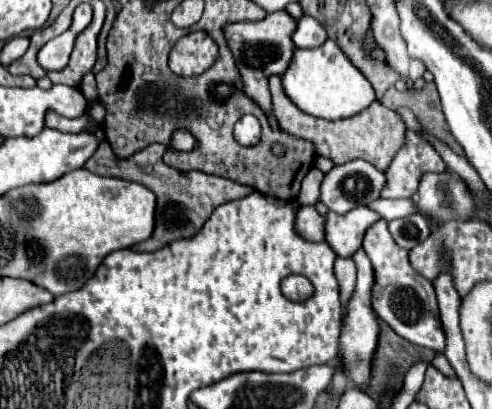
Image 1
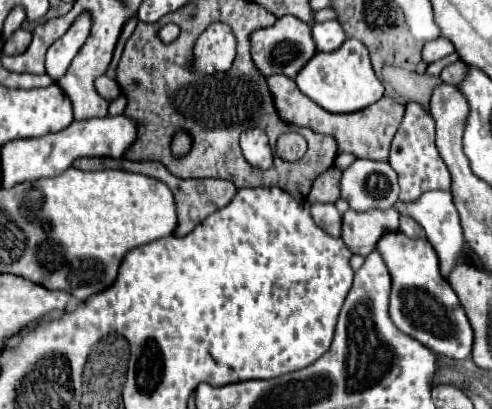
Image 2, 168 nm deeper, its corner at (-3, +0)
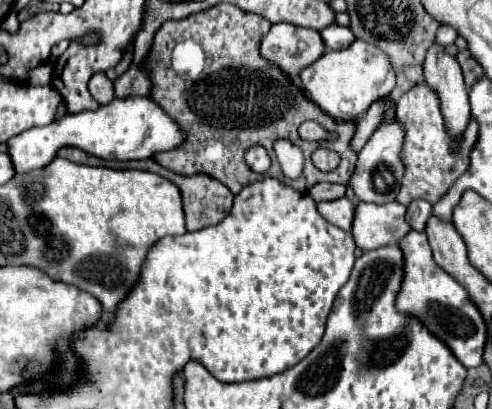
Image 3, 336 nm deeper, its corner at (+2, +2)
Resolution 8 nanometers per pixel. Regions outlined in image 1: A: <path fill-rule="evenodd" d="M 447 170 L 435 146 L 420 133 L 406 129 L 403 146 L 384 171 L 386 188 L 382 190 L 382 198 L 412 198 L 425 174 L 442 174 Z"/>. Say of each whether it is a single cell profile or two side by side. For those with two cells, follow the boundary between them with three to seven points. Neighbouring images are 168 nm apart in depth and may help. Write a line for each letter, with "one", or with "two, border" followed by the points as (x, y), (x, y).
A: one

